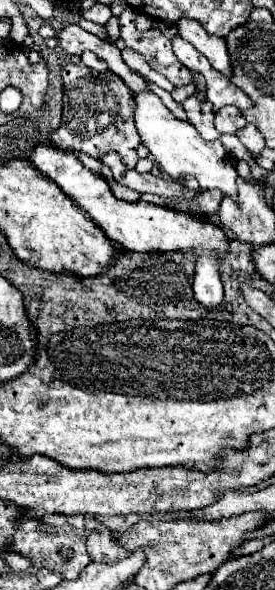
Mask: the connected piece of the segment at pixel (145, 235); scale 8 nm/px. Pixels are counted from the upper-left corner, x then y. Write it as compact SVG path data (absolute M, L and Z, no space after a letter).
M38 145L32 153L32 165L50 177L78 207L82 207L92 221L120 247L128 251L192 251L198 261L198 289L194 289L194 299L198 305L206 309L214 309L222 303L222 283L218 275L218 259L226 255L228 241L220 227L214 227L208 221L200 221L190 213L174 211L154 203L128 203L114 197L108 187L108 181L96 177L90 169L86 169L72 153L54 149L52 145Z

